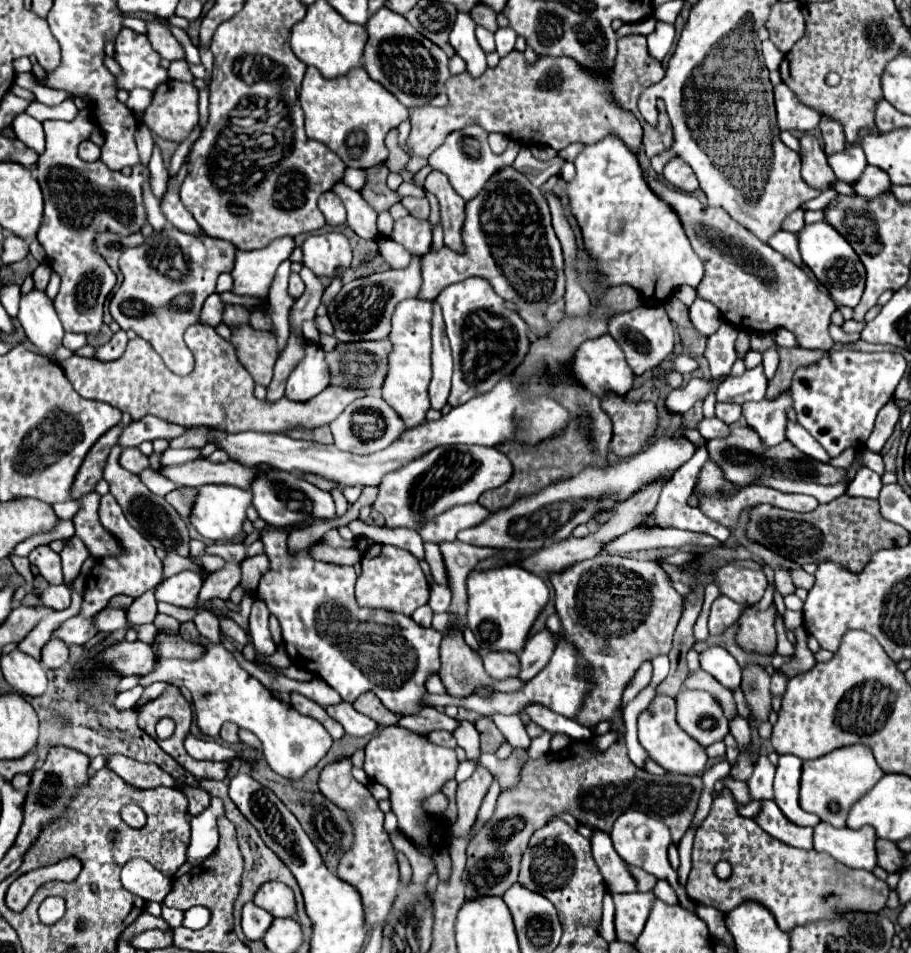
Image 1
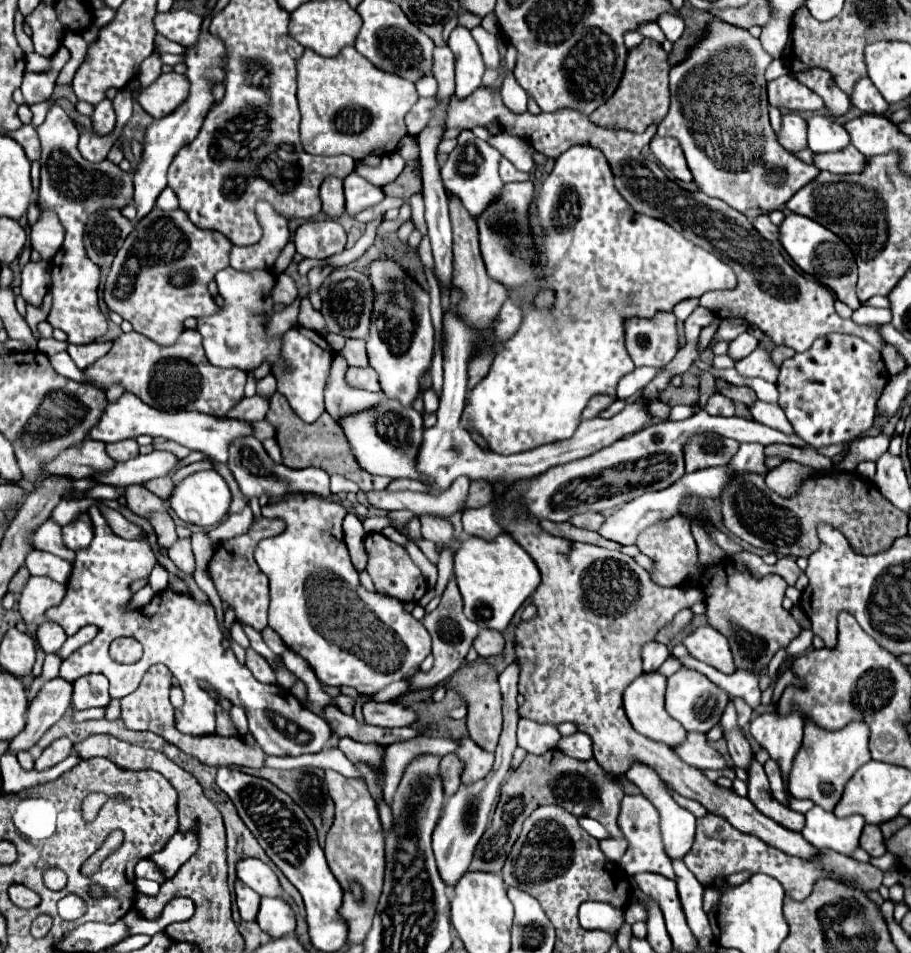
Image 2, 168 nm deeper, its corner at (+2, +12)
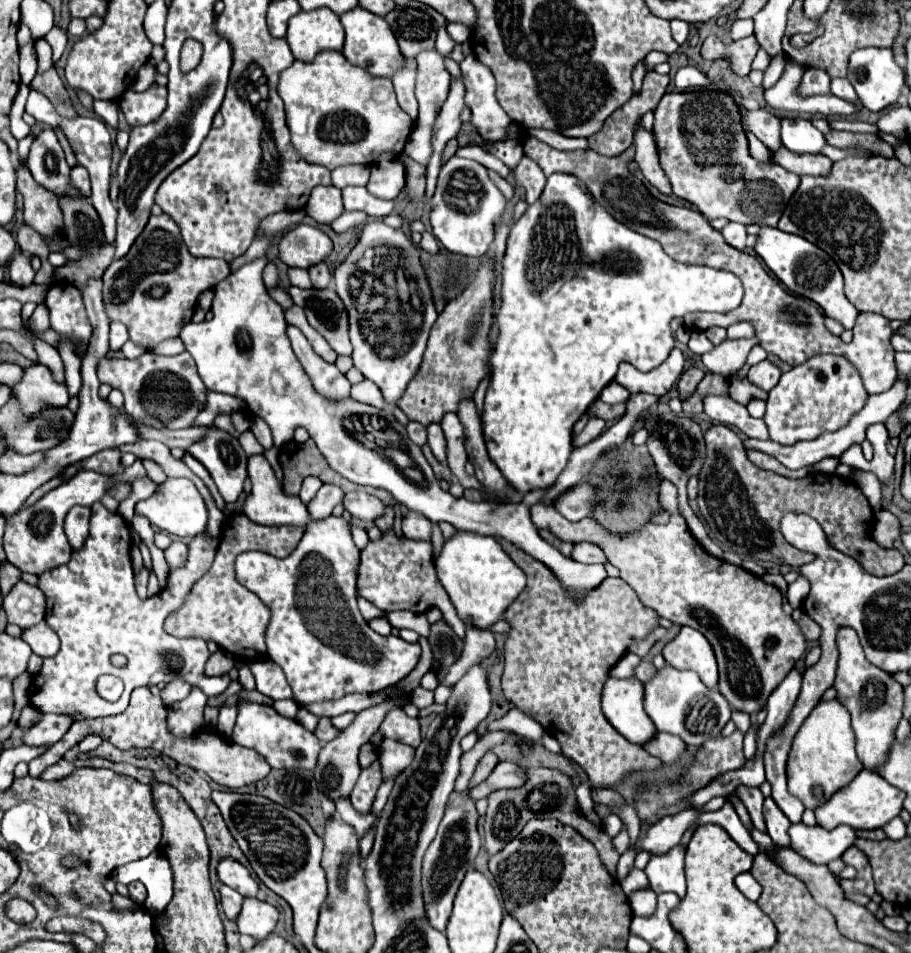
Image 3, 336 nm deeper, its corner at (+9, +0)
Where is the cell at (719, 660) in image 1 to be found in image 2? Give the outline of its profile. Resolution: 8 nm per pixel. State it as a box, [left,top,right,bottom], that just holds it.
[683,626,737,674]

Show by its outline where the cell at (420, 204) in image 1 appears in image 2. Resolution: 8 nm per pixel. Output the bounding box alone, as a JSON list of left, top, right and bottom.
[409,192,427,234]

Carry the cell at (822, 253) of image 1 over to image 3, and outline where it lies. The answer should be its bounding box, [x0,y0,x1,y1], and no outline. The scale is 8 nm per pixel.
[754,226,858,330]

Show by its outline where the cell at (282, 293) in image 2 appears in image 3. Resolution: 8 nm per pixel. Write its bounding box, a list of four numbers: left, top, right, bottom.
[288,326,348,398]

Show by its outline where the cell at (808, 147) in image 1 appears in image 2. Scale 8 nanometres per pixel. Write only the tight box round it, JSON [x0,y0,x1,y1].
[777,114,807,154]

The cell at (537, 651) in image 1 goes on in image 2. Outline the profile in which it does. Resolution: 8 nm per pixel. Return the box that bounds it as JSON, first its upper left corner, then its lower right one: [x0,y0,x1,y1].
[433,662,519,886]

